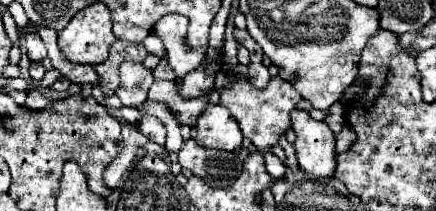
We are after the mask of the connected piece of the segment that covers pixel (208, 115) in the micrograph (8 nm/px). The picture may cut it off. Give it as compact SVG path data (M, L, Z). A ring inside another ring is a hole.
M219 103L209 105L199 115L195 129L197 129L195 141L203 147L233 151L243 141L243 135L241 135L237 121L233 121L233 117L229 117L229 111Z

